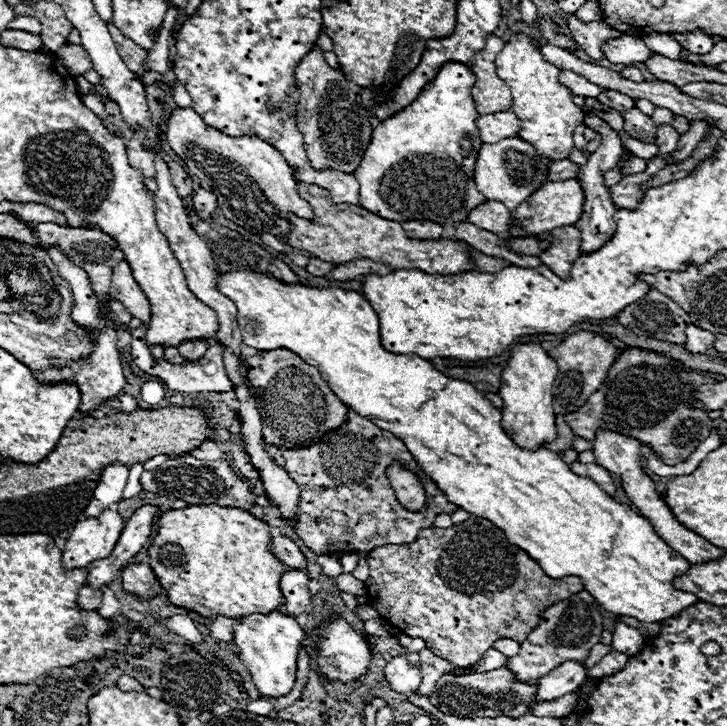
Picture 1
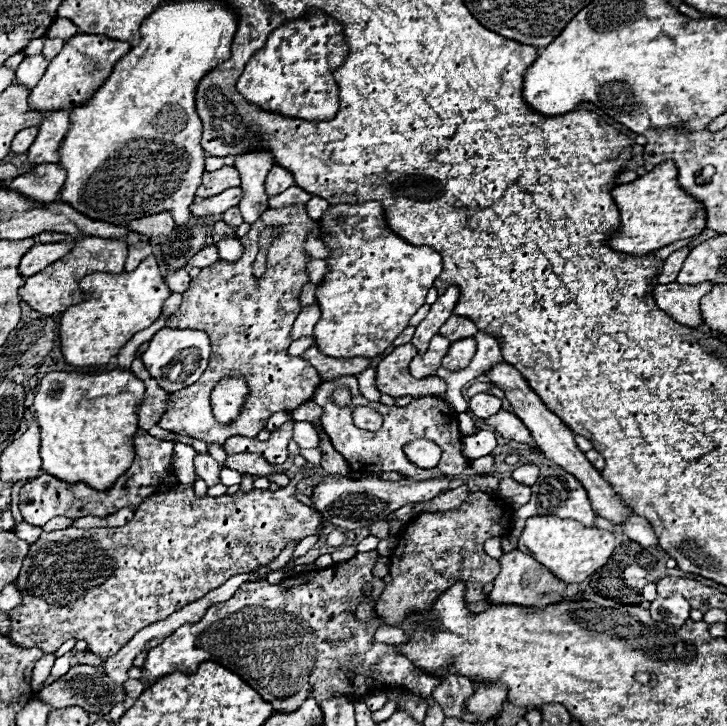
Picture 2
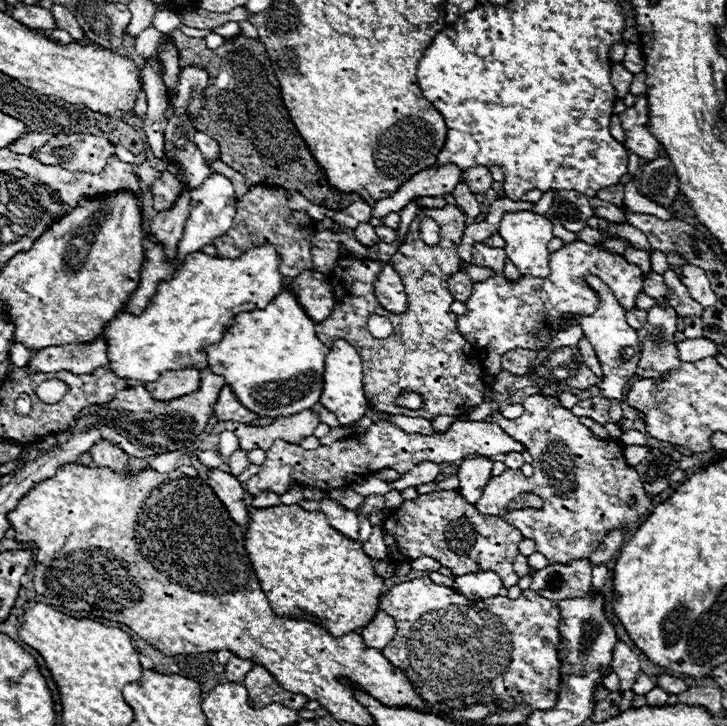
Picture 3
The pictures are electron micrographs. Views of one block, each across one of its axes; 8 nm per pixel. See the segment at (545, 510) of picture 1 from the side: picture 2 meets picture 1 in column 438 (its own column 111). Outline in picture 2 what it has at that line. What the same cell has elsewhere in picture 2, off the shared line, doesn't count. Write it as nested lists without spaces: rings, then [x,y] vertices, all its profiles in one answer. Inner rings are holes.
[[[128,370],[98,376],[74,372],[48,372],[34,398],[36,420],[42,430],[42,470],[68,484],[84,482],[108,490],[132,464],[132,436],[138,428],[144,382]]]

